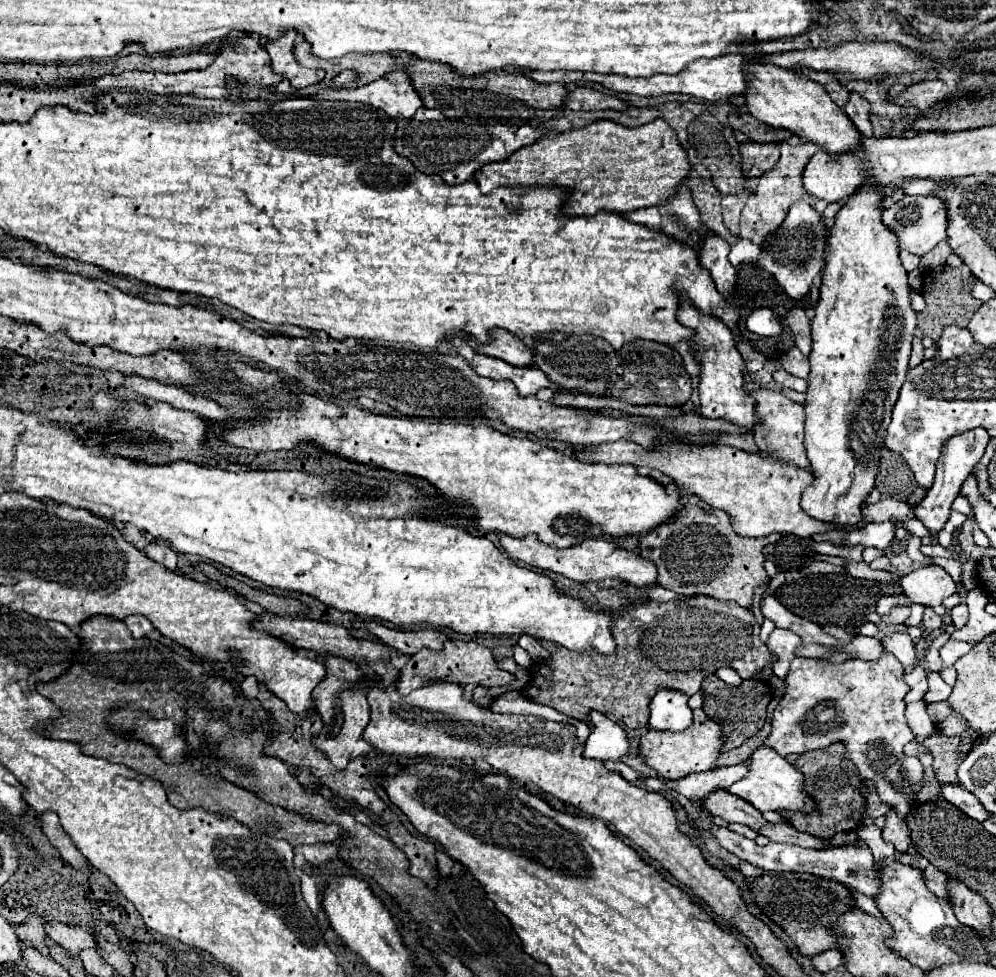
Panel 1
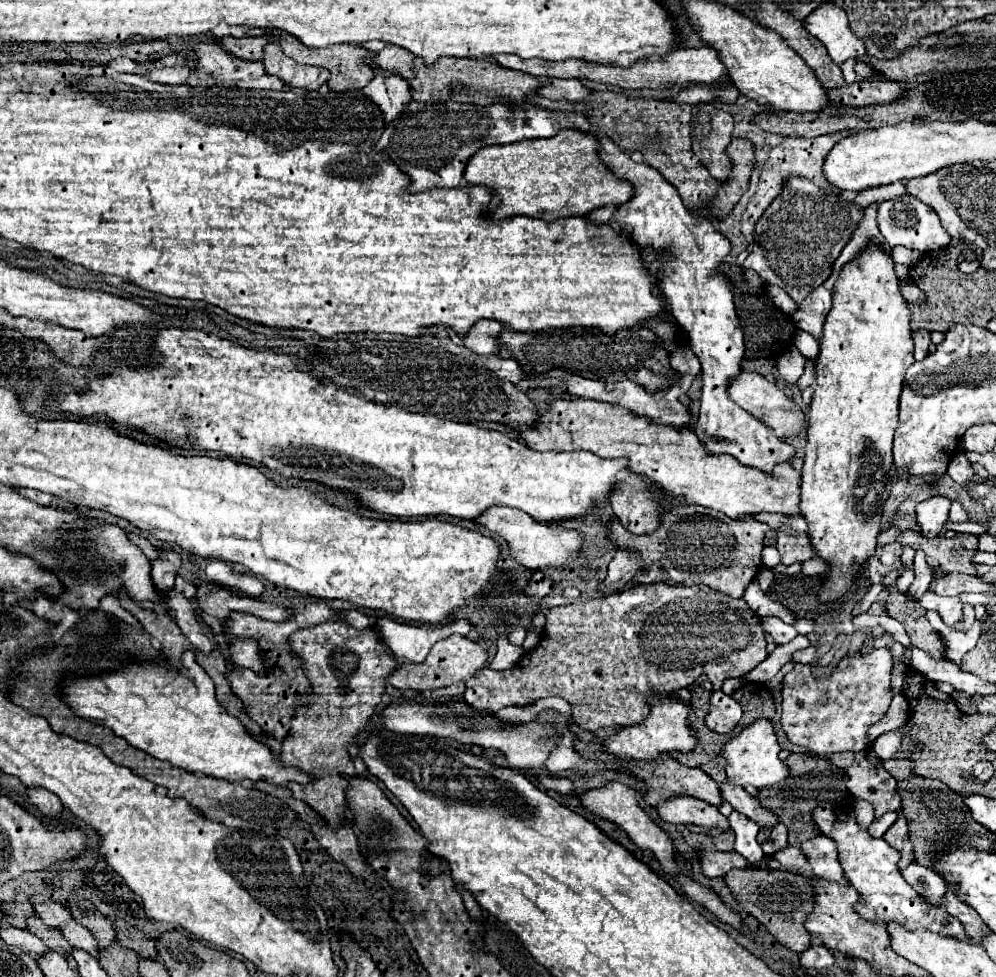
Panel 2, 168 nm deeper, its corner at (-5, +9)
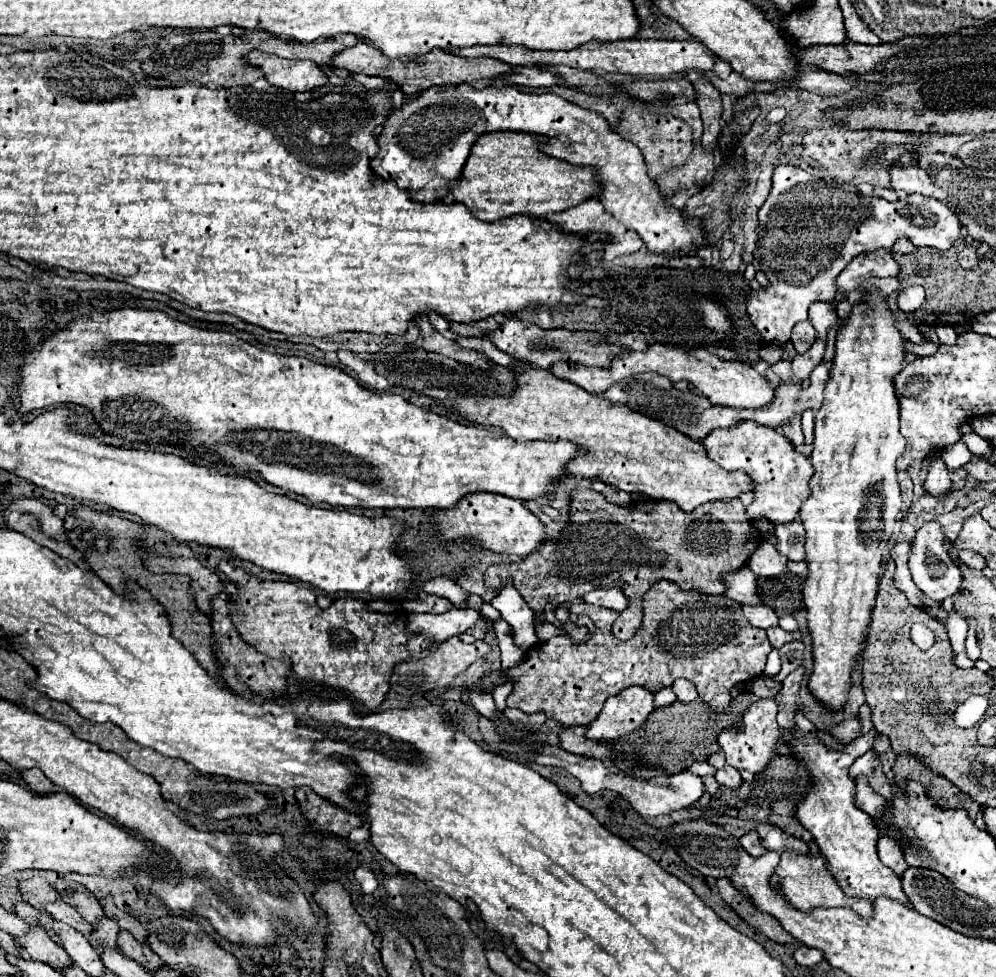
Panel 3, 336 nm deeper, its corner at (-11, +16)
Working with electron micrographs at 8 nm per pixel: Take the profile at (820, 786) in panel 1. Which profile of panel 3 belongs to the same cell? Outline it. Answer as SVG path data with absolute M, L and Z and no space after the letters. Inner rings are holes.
M791 754L789 756L775 756L767 764L767 768L755 776L753 782L743 782L735 790L721 786L719 788L721 798L719 796L711 798L709 810L703 812L703 816L709 822L715 822L715 818L719 814L739 818L739 820L757 820L757 822L773 824L803 842L811 842L813 836L807 830L803 830L803 826L795 818L795 808L797 808L799 800L803 800L803 794L807 792L807 788L811 788L811 776L807 776L807 770L803 766L799 766Z

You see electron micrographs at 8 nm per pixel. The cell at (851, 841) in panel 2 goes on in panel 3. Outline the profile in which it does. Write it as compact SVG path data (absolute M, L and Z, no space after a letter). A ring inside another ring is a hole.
M797 710L791 740L785 744L789 746L795 760L799 760L799 764L809 772L809 776L813 778L813 786L797 804L795 816L801 822L801 826L813 834L813 840L817 842L821 854L827 860L827 870L839 882L841 890L847 896L857 896L867 900L887 896L899 900L901 904L907 904L907 896L905 892L901 892L903 890L901 880L887 866L883 866L877 856L875 844L879 838L879 830L875 828L875 822L871 820L871 816L867 816L863 810L855 808L853 804L855 782L849 776L849 768L859 756L871 750L873 738L875 732L869 732L867 736L855 738L843 750L829 750L817 738L815 726L805 718L801 710Z

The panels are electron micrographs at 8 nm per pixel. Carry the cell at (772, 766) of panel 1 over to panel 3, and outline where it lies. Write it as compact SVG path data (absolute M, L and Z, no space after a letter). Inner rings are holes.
M763 698L763 700L753 702L745 710L739 726L723 728L717 734L717 742L723 748L729 766L733 766L737 770L749 770L753 774L759 774L759 770L763 770L765 764L769 764L769 760L775 756L775 744L781 736L775 716L777 716L777 702L773 698Z

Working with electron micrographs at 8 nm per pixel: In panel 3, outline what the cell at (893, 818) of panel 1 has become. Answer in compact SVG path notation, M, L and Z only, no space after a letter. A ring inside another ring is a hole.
M881 836L877 842L877 854L879 860L889 866L897 876L901 876L909 866L903 860L903 850L899 848L899 842L893 836Z

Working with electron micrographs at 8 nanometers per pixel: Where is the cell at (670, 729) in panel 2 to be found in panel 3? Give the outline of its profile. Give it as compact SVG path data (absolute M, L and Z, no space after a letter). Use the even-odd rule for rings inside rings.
M629 686L617 696L611 696L599 716L587 726L589 740L615 740L641 728L647 716L655 710L653 694L643 688Z

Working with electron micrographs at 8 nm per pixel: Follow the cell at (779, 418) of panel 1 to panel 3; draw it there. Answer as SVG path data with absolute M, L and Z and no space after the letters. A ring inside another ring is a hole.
M649 344L647 350L643 352L633 352L633 350L623 350L619 356L613 358L609 368L589 368L583 364L567 364L567 362L559 362L551 366L551 372L557 378L565 378L577 386L581 386L583 390L591 392L591 394L601 394L605 390L609 390L615 382L633 376L633 374L643 374L643 372L655 372L661 376L667 376L671 382L679 382L685 380L689 384L693 384L697 390L701 390L711 402L715 404L723 404L723 406L737 406L737 408L761 408L763 404L767 404L773 396L773 388L767 384L767 380L763 380L763 376L759 372L755 372L755 368L751 368L745 362L735 362L735 360L721 360L717 354L707 352L705 348L693 348L693 350L681 350L681 348L671 348L665 344Z

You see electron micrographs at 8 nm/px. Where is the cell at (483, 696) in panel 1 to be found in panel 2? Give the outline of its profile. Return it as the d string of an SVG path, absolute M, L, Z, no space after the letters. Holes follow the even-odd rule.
M633 585L615 595L551 607L545 617L547 623L541 643L533 651L527 651L513 669L493 671L485 667L479 675L473 675L473 679L467 681L463 699L469 705L477 711L497 713L507 705L527 705L541 697L557 695L571 703L573 721L585 731L597 731L613 723L629 727L643 723L645 717L649 717L649 699L653 695L667 699L677 689L689 687L699 675L707 675L715 689L711 697L711 711L707 715L707 727L717 733L731 733L741 719L741 705L735 699L725 699L725 693L721 693L719 687L727 677L743 677L767 657L765 633L757 613L753 613L743 599L733 599L705 585Z

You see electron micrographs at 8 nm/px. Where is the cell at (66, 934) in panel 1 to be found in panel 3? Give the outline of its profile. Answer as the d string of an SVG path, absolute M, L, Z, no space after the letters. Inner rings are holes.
M35 876L35 878L19 882L19 892L21 892L25 902L29 902L31 906L35 906L39 910L43 910L45 902L53 902L53 900L59 898L59 894L41 876Z

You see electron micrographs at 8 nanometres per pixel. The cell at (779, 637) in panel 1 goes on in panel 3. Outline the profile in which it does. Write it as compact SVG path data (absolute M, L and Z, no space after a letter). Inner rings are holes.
M741 604L741 610L747 618L747 622L755 628L771 628L771 626L777 626L779 622L779 616L775 614L773 608L765 606L765 604L755 604L755 606L749 606L749 604Z

